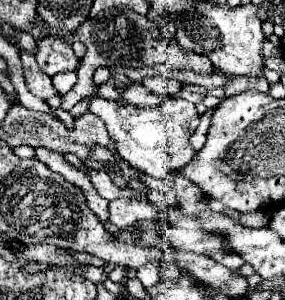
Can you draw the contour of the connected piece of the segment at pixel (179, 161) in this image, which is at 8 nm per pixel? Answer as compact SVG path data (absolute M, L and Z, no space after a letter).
M101 97L91 99L91 113L103 119L107 125L109 137L115 141L119 157L131 163L135 169L151 175L161 177L163 169L177 169L187 165L195 151L189 143L189 137L195 133L199 125L199 113L191 101L177 99L177 97L163 97L165 101L157 107L141 109L135 105L119 105L117 101L107 101Z

